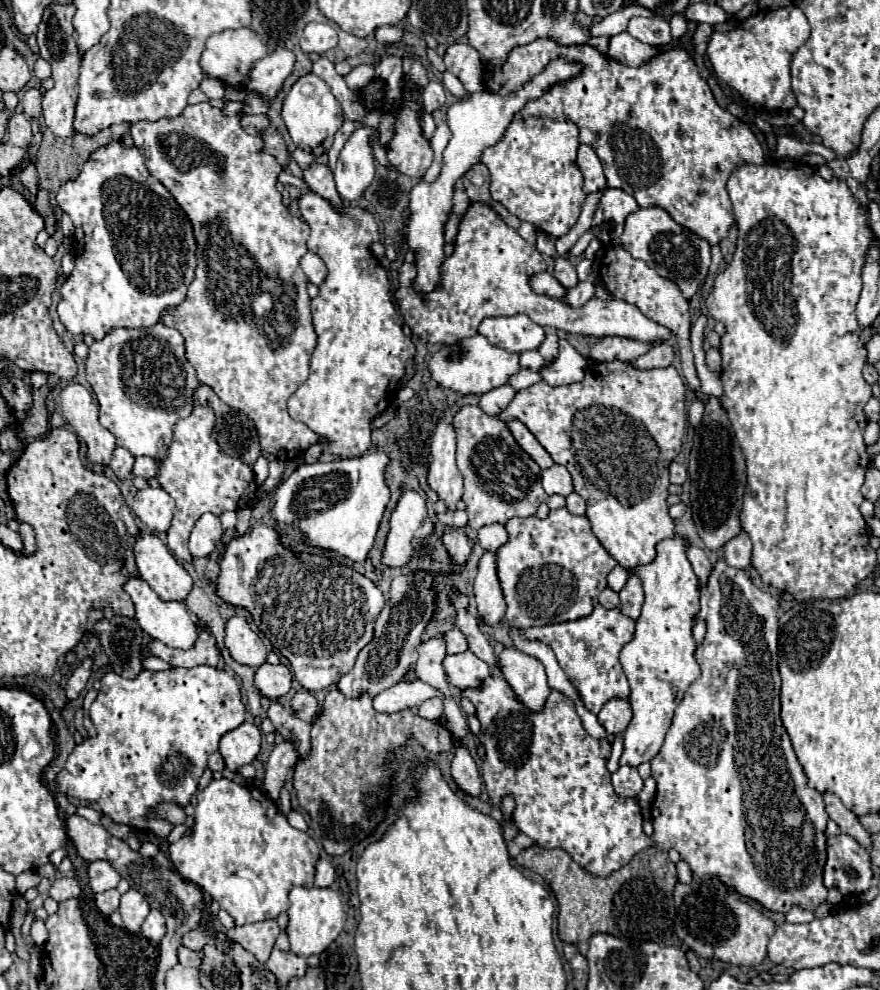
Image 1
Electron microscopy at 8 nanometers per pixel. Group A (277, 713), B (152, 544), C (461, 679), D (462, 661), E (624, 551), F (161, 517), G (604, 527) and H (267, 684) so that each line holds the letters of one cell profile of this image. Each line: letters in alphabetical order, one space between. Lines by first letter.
A
B
C D
E G
F
H

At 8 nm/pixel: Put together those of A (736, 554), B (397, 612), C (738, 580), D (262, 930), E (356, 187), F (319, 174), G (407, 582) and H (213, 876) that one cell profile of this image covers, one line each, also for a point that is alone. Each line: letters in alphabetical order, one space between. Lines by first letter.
A
B G
C
D
E
F
H

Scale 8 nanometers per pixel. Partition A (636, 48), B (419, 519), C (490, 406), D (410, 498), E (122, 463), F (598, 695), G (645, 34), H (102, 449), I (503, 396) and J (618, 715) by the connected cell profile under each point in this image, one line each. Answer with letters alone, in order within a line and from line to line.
A
B D
C I
E
F
G
H
J

